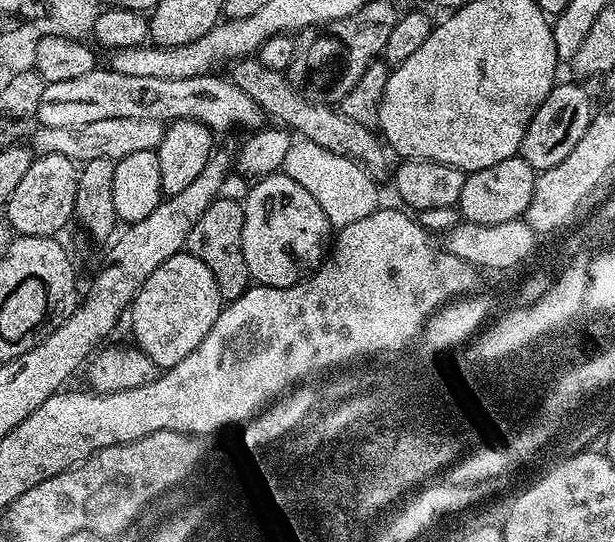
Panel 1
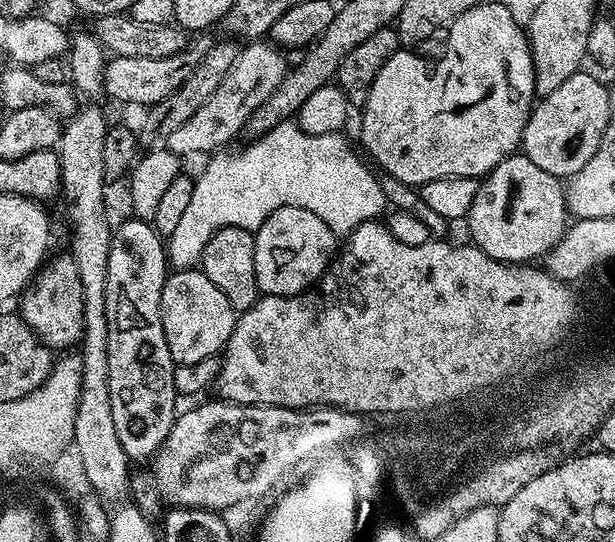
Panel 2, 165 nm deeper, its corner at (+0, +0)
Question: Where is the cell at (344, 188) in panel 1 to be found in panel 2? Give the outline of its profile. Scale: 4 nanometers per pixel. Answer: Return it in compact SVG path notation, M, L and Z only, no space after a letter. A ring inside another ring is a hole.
M285 122L248 143L252 144L237 152L221 150L215 153L209 159L212 161L201 170L200 177L195 177L194 194L190 194L188 207L182 213L174 234L166 237L168 263L173 269L197 267L206 242L218 230L226 226L238 226L255 233L264 219L282 206L298 206L302 210L310 210L310 214L318 214L318 218L322 218L322 222L326 222L326 226L330 226L330 230L338 238L346 238L354 229L362 226L362 222L380 220L389 207L380 185L380 176L375 171L372 173L360 161L361 153L356 153L340 132L306 134L296 123Z

